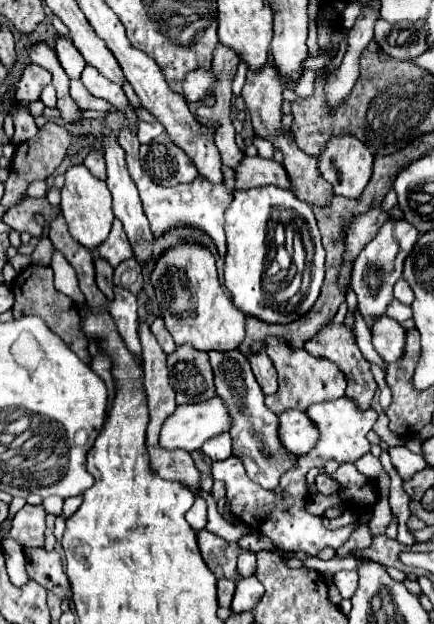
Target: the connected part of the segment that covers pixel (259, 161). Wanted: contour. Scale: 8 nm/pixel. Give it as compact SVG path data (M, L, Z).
M245 155L233 171L235 171L235 191L259 187L259 185L269 185L269 183L279 185L279 187L287 187L291 191L291 185L289 185L287 173L283 171L283 165L279 165L271 159L263 159L259 155L257 157Z

